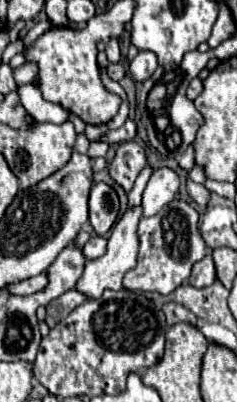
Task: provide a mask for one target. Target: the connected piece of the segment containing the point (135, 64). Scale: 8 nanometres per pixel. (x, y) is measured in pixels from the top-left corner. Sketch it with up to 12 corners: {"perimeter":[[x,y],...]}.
{"perimeter":[[138,52],[130,62],[136,82],[148,80],[158,66],[150,52]]}

